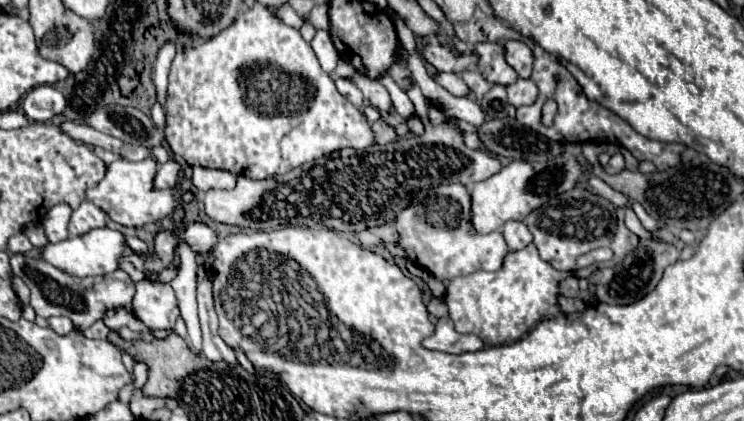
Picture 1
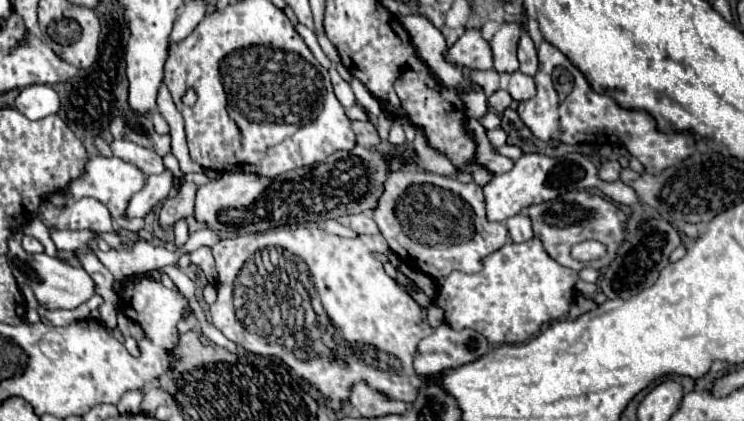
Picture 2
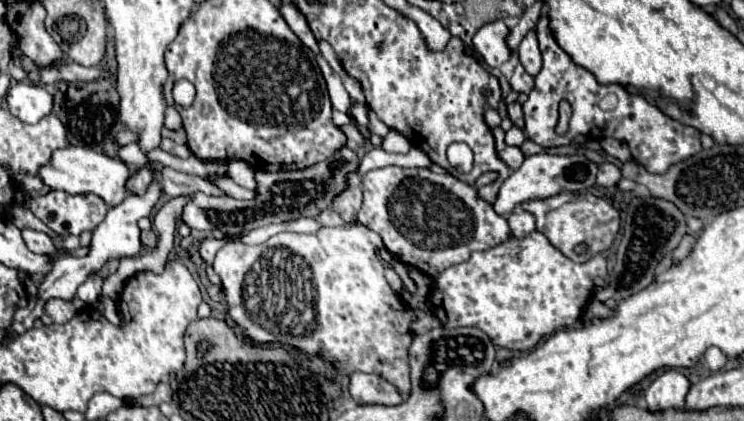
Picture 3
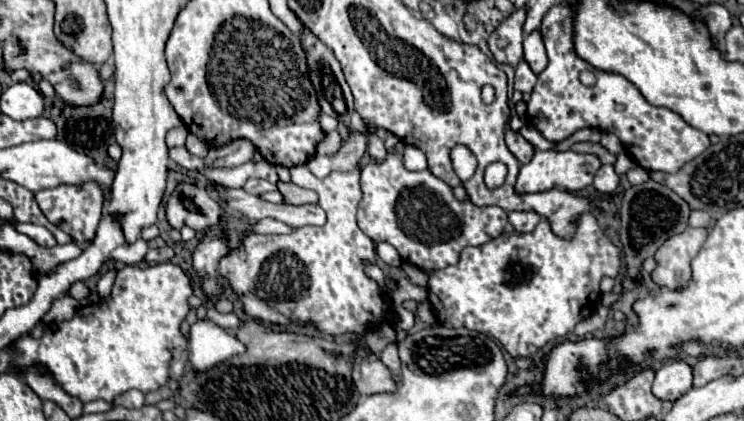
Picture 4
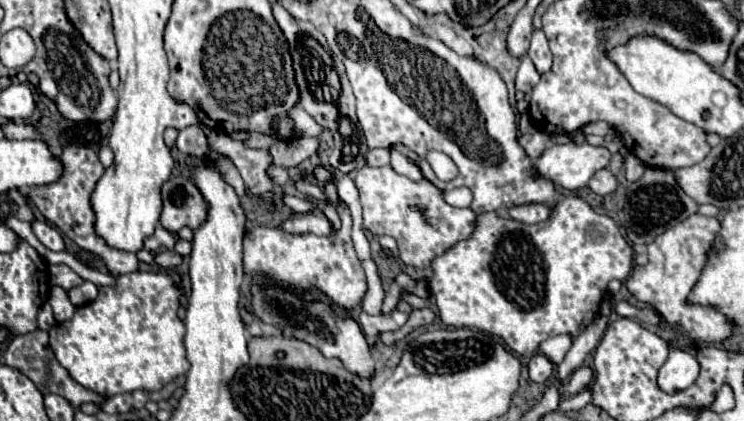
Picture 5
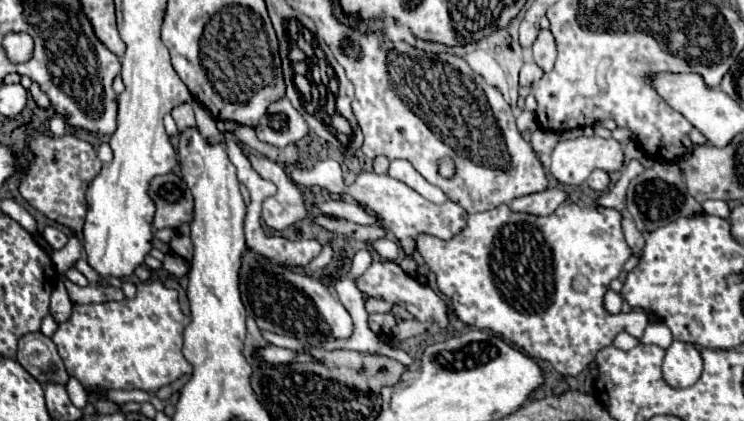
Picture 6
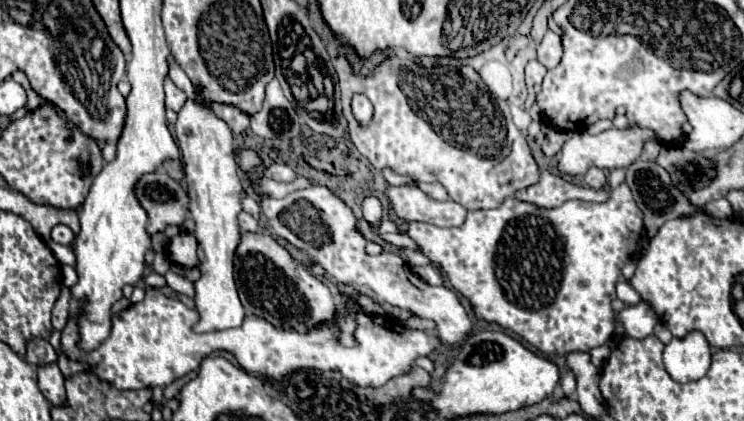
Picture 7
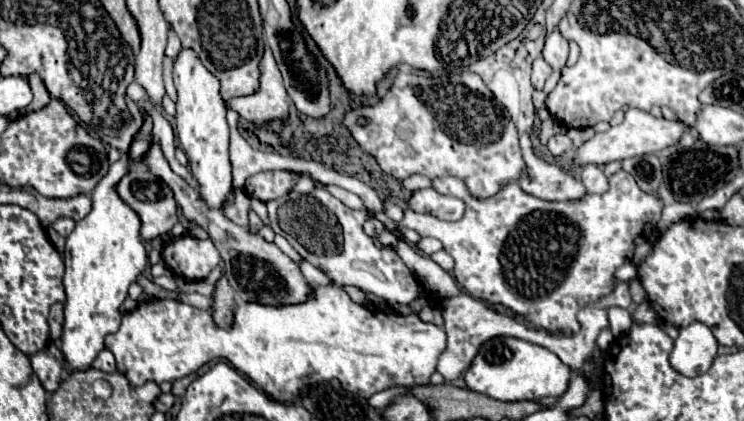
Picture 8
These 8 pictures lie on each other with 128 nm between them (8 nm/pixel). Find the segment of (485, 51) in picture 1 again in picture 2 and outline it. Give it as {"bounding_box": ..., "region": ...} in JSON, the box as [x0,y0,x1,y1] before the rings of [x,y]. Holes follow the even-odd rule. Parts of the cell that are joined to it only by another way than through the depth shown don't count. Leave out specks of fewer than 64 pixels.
{"bounding_box":[490,24,522,72],"region":[[[502,24],[500,30],[494,34],[490,40],[492,46],[492,56],[494,56],[494,70],[496,72],[516,72],[518,70],[518,58],[516,58],[516,48],[518,48],[518,38],[522,34],[520,24]]]}

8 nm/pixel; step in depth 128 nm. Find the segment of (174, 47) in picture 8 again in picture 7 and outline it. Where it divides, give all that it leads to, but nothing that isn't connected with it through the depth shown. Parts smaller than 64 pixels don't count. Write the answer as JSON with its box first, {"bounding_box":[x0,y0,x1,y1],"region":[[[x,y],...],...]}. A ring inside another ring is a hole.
{"bounding_box":[170,56,198,100],"region":[[[170,56],[170,80],[180,88],[180,90],[184,90],[186,92],[186,96],[190,98],[190,100],[198,100],[198,96],[196,96],[196,92],[194,92],[194,86],[192,86],[192,82],[190,82],[190,78],[184,74],[184,70],[176,64],[176,60]]]}

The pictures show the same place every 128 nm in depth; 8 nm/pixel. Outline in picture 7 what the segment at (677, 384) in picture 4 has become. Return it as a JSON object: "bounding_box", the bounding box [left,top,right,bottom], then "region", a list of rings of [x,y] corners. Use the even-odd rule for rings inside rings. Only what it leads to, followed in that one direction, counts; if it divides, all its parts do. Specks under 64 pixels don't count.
{"bounding_box":[664,332,710,384],"region":[[[700,332],[672,338],[664,348],[664,368],[672,380],[684,384],[702,378],[710,368],[710,346]]]}

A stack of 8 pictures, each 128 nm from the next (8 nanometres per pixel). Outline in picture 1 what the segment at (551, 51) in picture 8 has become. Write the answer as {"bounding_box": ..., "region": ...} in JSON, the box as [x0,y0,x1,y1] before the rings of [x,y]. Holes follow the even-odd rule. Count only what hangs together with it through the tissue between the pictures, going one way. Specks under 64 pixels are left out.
{"bounding_box":[504,40,534,78],"region":[[[508,40],[504,42],[504,52],[506,52],[506,62],[518,72],[518,76],[528,78],[534,64],[530,48],[520,40]]]}

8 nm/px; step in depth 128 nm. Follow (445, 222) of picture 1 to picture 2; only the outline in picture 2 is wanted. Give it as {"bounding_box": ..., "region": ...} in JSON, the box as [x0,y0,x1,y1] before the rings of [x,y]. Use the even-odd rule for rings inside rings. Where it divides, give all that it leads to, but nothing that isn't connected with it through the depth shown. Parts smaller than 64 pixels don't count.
{"bounding_box":[372,168,508,280],"region":[[[404,168],[388,172],[384,192],[372,218],[380,226],[390,250],[410,268],[416,268],[434,280],[440,280],[454,270],[464,274],[480,272],[482,260],[508,244],[508,230],[504,224],[486,220],[484,194],[478,184],[464,184],[422,170]]]}

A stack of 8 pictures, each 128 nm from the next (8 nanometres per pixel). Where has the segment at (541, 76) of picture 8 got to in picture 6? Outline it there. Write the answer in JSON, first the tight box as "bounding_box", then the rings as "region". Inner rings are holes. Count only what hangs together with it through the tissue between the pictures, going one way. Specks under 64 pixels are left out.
{"bounding_box":[520,62,544,86],"region":[[[526,62],[526,64],[522,66],[522,70],[520,70],[520,86],[530,86],[532,82],[540,80],[542,74],[544,74],[544,72],[540,70],[538,64],[534,64],[534,62]]]}

